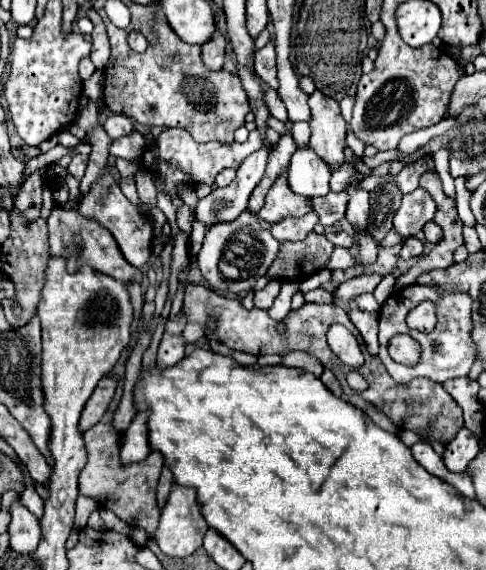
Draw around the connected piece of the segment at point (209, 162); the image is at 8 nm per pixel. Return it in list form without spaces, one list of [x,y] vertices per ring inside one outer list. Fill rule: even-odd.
[[[166,128],[154,142],[156,156],[160,154],[158,168],[148,168],[148,170],[160,170],[160,176],[164,178],[164,188],[166,188],[168,196],[172,198],[172,204],[176,206],[176,210],[180,210],[184,204],[176,192],[176,188],[180,184],[214,184],[214,178],[218,172],[222,172],[224,168],[238,168],[240,162],[248,154],[258,150],[262,144],[264,144],[264,138],[262,138],[262,134],[258,134],[258,130],[252,130],[252,134],[248,136],[248,140],[244,144],[234,142],[234,144],[226,146],[220,142],[198,144],[190,136],[190,132],[186,132],[184,128]]]

